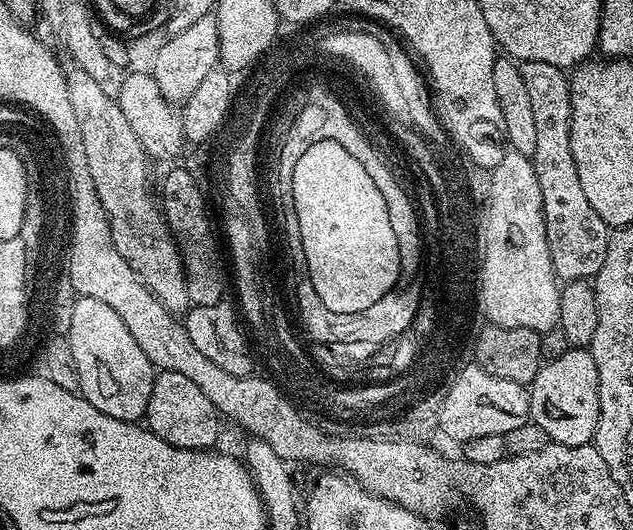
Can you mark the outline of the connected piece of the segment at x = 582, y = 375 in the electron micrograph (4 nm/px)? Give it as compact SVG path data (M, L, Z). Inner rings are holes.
M570 347L559 357L542 362L539 373L535 373L532 383L528 384L529 388L529 417L535 425L543 428L543 433L547 433L547 437L554 443L559 445L567 445L568 447L578 447L584 443L592 444L597 434L597 426L599 425L599 369L595 369L595 357L592 350L584 347Z

